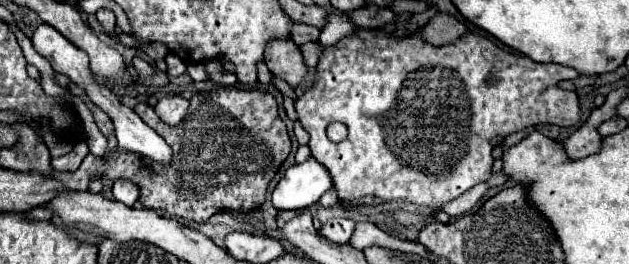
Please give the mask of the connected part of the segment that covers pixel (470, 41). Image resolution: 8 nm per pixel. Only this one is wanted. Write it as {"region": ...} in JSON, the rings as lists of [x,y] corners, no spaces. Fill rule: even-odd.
{"region":[[[359,29],[359,31],[351,33],[351,35],[341,37],[337,43],[333,43],[329,47],[321,47],[321,57],[319,57],[319,63],[317,63],[317,69],[315,69],[315,81],[295,101],[295,109],[297,109],[297,115],[299,115],[299,123],[311,135],[311,141],[309,141],[311,155],[329,171],[329,175],[333,179],[333,187],[339,193],[339,199],[361,199],[363,195],[373,195],[373,197],[379,197],[383,201],[407,199],[407,201],[413,201],[417,205],[441,207],[447,201],[451,201],[451,199],[459,197],[461,193],[465,193],[467,189],[471,189],[473,185],[483,183],[483,181],[487,181],[491,177],[491,165],[493,165],[491,139],[493,137],[509,135],[509,133],[515,133],[517,129],[533,127],[533,123],[549,123],[549,125],[559,125],[559,127],[573,127],[579,121],[577,95],[573,91],[561,89],[559,81],[575,79],[575,77],[579,77],[579,73],[575,69],[571,69],[571,67],[555,65],[555,63],[541,65],[541,63],[531,61],[529,57],[511,55],[511,53],[499,49],[497,45],[493,45],[487,37],[477,35],[473,31],[467,31],[455,43],[431,45],[431,43],[423,41],[423,37],[419,33],[411,33],[411,35],[399,39],[399,37],[393,37],[393,35],[385,33],[383,29]],[[491,75],[495,77],[495,83],[487,83],[487,79]],[[333,121],[341,121],[349,129],[349,135],[341,143],[333,143],[325,133],[327,125],[331,125]]]}

